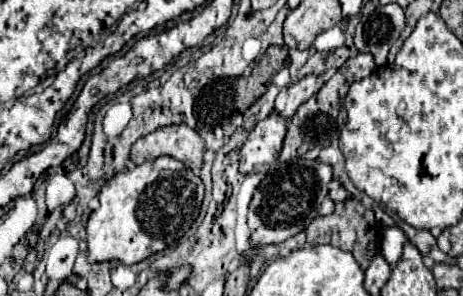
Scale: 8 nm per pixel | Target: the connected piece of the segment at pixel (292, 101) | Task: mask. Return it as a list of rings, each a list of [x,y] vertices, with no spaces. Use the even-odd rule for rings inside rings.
[[[307,75],[303,79],[299,79],[295,85],[279,91],[279,95],[275,99],[275,111],[285,121],[291,121],[297,107],[301,103],[305,103],[313,93],[317,93],[319,87],[321,87],[321,77],[317,77],[317,75]]]

